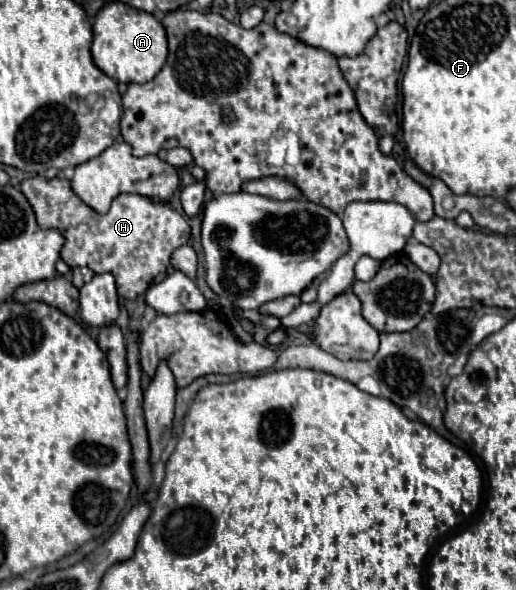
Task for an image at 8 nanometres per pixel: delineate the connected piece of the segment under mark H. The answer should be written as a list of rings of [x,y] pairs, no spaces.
[[[31,177],[21,183],[21,191],[29,199],[37,223],[43,229],[59,229],[65,235],[61,259],[69,267],[89,267],[93,273],[111,273],[117,293],[125,299],[135,299],[145,293],[151,279],[167,271],[171,253],[185,245],[191,227],[171,203],[153,201],[145,195],[121,193],[113,199],[111,209],[101,215],[87,207],[71,189],[67,179]]]

